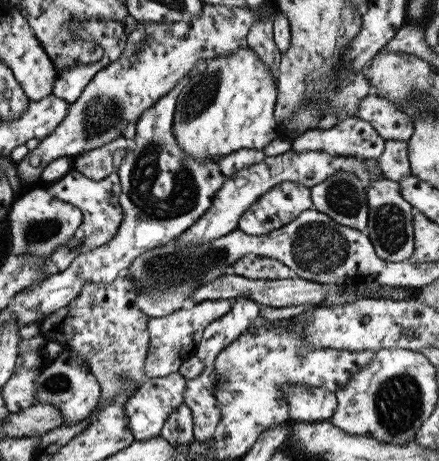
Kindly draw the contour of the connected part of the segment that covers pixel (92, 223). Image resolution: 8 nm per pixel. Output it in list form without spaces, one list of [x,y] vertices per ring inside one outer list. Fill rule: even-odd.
[[[72,169],[59,181],[46,186],[50,196],[77,205],[82,211],[80,242],[83,244],[84,253],[96,250],[100,245],[110,242],[111,238],[118,232],[123,217],[123,210],[118,200],[121,191],[120,183],[118,173],[115,171],[102,180],[93,181]]]

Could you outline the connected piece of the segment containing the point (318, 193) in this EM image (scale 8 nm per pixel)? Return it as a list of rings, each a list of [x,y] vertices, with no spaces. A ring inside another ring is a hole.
[[[337,172],[324,182],[310,187],[313,208],[327,214],[342,226],[365,231],[368,224],[368,201],[366,185],[369,181],[360,180],[353,172]]]

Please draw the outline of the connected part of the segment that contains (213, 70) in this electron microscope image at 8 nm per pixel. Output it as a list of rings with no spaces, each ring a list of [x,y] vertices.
[[[242,39],[236,52],[209,59],[206,70],[188,81],[173,110],[174,138],[198,162],[228,156],[242,148],[263,150],[277,138],[276,101],[276,78]]]

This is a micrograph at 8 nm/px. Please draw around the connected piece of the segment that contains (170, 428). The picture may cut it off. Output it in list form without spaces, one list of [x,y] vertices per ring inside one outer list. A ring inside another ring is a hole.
[[[182,403],[166,418],[160,436],[172,445],[192,444],[194,437],[194,419],[188,406]]]

